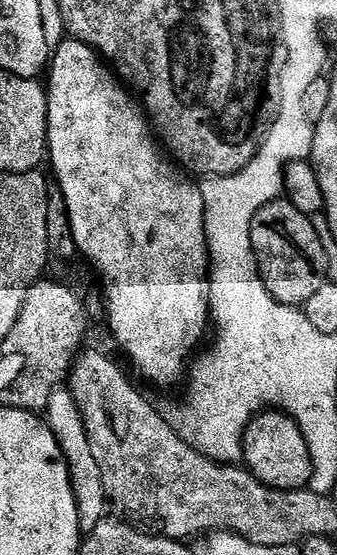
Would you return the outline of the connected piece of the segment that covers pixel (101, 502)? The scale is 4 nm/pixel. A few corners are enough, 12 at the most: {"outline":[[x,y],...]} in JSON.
{"outline":[[66,387],[45,410],[69,466],[79,531],[109,512],[81,410]]}

